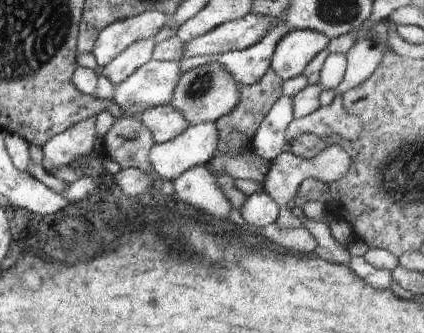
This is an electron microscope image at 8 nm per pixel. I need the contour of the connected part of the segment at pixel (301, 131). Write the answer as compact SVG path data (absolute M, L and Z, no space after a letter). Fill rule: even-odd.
M337 95L330 106L320 107L308 116L294 119L284 133L287 148L302 135L325 138L339 134L347 141L357 141L361 131L359 120L344 110L341 97Z

